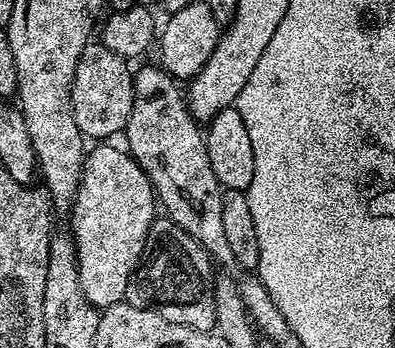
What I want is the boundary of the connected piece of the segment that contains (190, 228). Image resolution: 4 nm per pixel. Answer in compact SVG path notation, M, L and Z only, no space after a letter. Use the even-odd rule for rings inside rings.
M161 66L142 67L133 72L134 104L132 113L126 122L124 138L128 154L140 165L140 169L150 179L154 187L157 202L165 214L184 233L191 235L205 251L210 254L215 264L234 263L232 248L228 246L228 236L224 234L224 205L222 204L223 187L216 181L216 173L212 173L212 165L208 161L206 136L199 120L190 114L187 96L182 91L174 76L162 70Z

